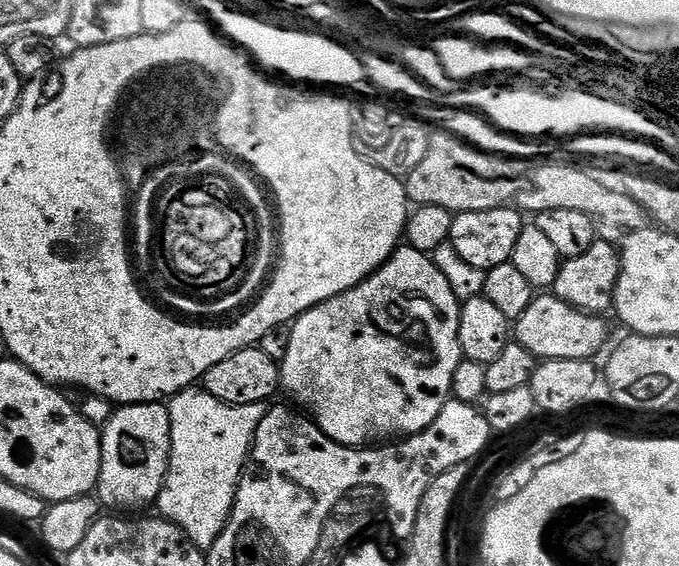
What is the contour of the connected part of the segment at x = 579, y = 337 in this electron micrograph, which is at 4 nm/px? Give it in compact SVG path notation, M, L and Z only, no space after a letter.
M551 294L533 295L530 306L514 321L514 340L521 344L537 361L557 360L558 358L574 358L575 360L592 360L600 351L605 351L604 343L608 340L608 328L605 321L598 316L574 310L566 302L562 302Z

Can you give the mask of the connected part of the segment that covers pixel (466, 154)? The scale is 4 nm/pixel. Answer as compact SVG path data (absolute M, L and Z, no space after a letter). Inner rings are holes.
M433 131L428 138L428 149L426 158L422 163L414 166L412 173L404 180L404 188L408 192L409 201L419 206L442 206L450 213L473 212L474 210L494 210L511 205L519 197L522 181L520 181L521 165L515 159L505 158L495 154L481 152L479 148L471 143L463 144L452 136L447 136L447 131Z

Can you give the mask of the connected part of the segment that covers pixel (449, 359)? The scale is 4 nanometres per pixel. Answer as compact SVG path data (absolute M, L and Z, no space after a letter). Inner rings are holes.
M401 246L392 253L392 257L385 264L355 284L342 294L314 306L309 312L303 312L291 325L290 350L286 350L286 358L279 361L280 387L286 393L289 392L298 403L299 407L323 430L334 442L345 444L348 448L362 448L375 445L377 442L387 441L389 438L407 438L426 430L434 418L442 410L442 406L448 403L452 396L452 379L454 370L458 370L462 353L460 339L458 338L458 322L460 321L461 302L456 300L450 283L438 266L433 257L427 252L419 252L407 246Z

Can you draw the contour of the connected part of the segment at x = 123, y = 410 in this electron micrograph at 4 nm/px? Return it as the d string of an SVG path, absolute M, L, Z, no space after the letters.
M163 403L126 404L113 411L112 419L103 425L102 435L102 470L98 485L98 500L108 510L124 510L120 508L144 508L147 504L155 505L160 498L160 491L168 473L168 459L172 449L172 431L170 430L170 414Z

